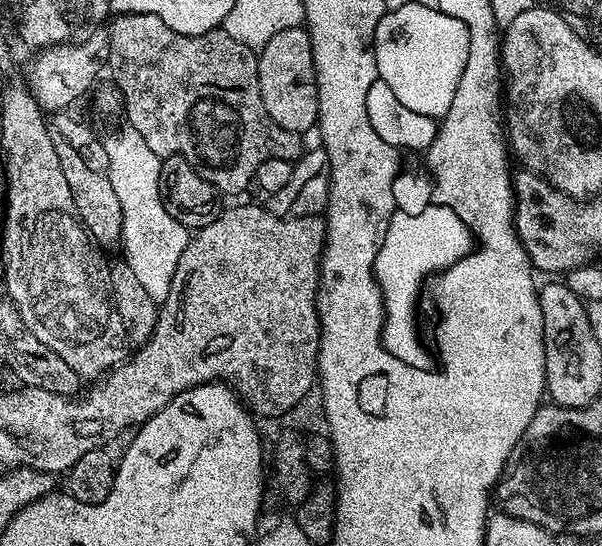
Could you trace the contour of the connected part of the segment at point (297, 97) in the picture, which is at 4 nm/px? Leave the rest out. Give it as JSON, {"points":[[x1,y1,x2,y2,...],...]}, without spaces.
{"points":[[297,26,276,32,276,36,257,51,257,56,260,96,268,116,293,134,313,131,318,125,318,85,309,29]]}

